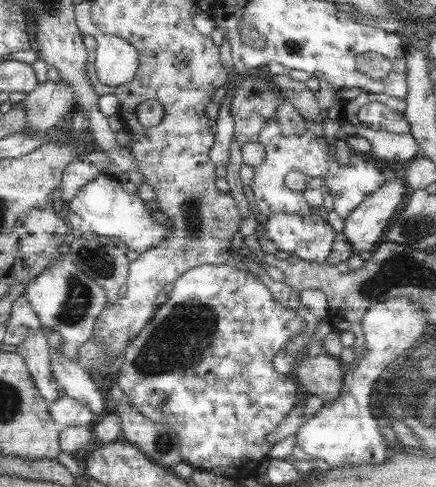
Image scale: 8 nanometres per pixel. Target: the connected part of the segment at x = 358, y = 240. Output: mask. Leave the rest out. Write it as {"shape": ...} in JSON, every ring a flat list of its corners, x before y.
{"shape":[[400,173,392,179,384,180,384,183,370,195,367,195,348,215,344,217,342,236,349,242,351,253,354,255,367,256,375,245,380,243,380,235,384,233,384,227,388,227,387,221,396,215,402,203,406,200,406,190,402,184]]}

